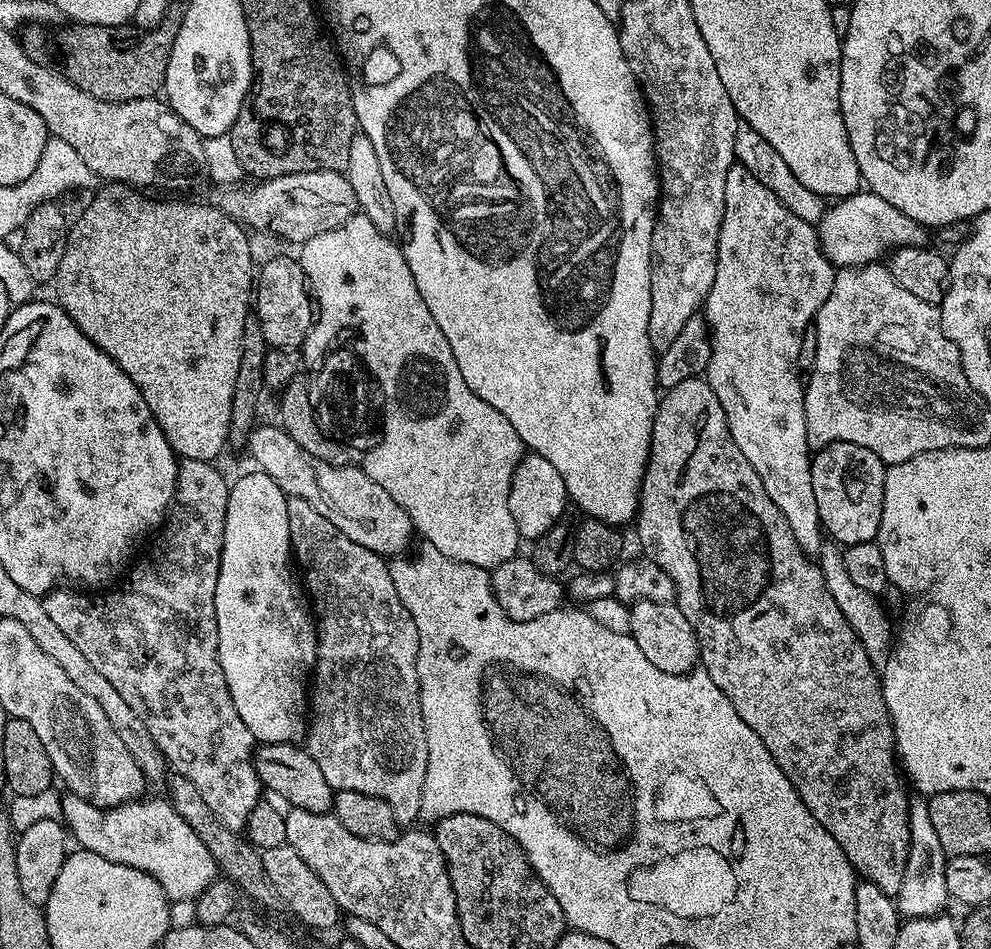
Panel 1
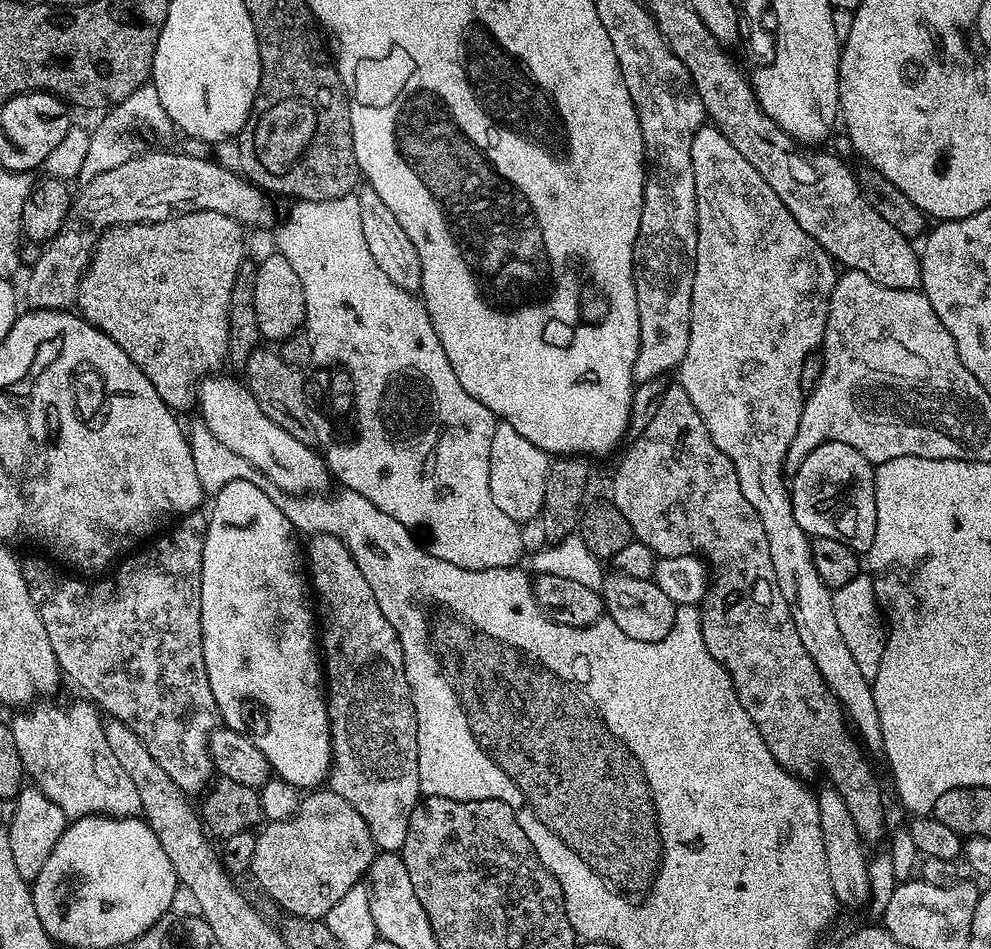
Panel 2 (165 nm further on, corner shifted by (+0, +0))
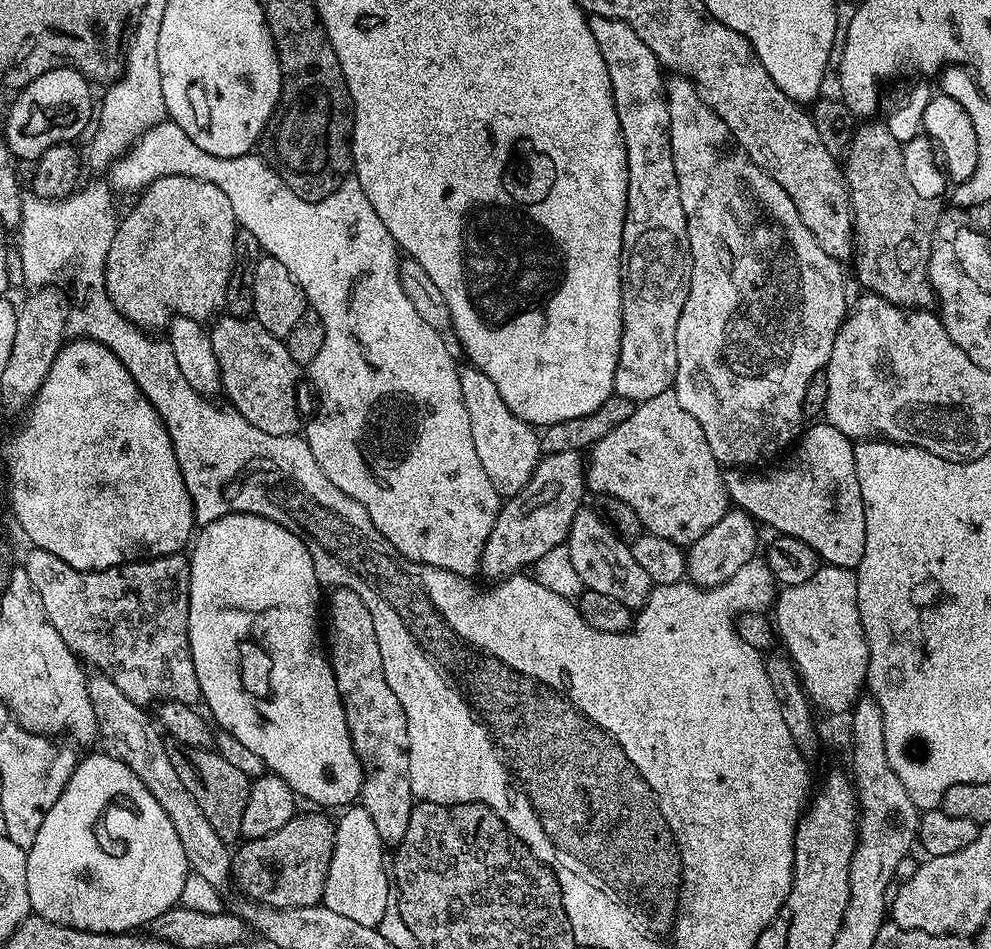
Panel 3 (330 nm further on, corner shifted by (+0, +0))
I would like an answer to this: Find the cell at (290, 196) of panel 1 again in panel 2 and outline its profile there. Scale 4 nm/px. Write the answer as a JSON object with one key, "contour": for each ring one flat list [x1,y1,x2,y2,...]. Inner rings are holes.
{"contour":[[181,150,175,152,144,152,132,156,126,162,122,162,122,166,114,166,114,170,106,170,106,174,98,174,98,178,87,181,83,185,84,189,80,193,75,193,74,199,68,205,68,213,66,214,66,222,62,222,62,226,58,230,58,234,53,236,51,240,43,245,44,253,37,258,32,264,32,273,28,276,28,304,29,309,35,310,38,308,49,308,50,310,68,310,76,303,76,295,80,289,80,279,84,277,84,271,88,268,88,264,92,260,92,254,96,250,96,243,100,241,101,236,110,228,115,228,117,224,153,224,154,222,162,222,168,220,172,216,181,216,187,212,205,212,206,210,214,210,220,214,226,214,236,219,242,226,249,226,253,224,256,228,264,228,272,220,272,204,267,195,261,189,257,188,251,180,244,179,243,175,230,172,228,169,223,168,220,164,215,164,215,159,209,158,194,158,188,157]]}

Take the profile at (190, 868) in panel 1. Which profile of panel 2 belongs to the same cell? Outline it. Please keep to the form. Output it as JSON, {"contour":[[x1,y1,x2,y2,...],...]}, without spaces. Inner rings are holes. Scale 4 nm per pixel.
{"contour":[[80,698,77,704,69,708,63,708,60,704,33,703,25,707,10,720,10,727,14,734,14,742,18,745,18,754,22,754,22,766,27,779,35,784,50,798,52,802,58,802,64,813,70,818,78,816,134,816,140,812,140,799,138,798,138,786,130,782,130,774,122,767,118,758,110,751,106,744,104,733,104,720,95,704,87,699]]}

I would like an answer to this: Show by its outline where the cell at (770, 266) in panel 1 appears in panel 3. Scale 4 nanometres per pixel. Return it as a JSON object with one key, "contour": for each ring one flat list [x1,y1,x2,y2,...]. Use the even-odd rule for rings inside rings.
{"contour":[[673,75,672,81,666,84,668,102,668,141,672,151,674,170,678,178,678,194,682,198,682,210,686,214,686,230,690,238,690,254,692,255,692,273,690,274,690,294,686,298,686,306,682,306,682,314,678,318,678,334,674,334,674,342,678,350,678,370,674,391,678,402,702,426,702,434,706,434,706,442,710,442,710,450,721,466,756,466,763,456,776,456,784,447,787,449,801,435,805,423,803,399,806,388,818,371,828,367,830,350,834,350,834,338,840,329,840,323,849,311,850,302,846,298,845,265,841,261,830,258,822,246,806,230,806,222,798,218,798,210,794,202,740,149,736,139,730,134,726,122,718,118,706,102,698,94,698,90,685,76]]}

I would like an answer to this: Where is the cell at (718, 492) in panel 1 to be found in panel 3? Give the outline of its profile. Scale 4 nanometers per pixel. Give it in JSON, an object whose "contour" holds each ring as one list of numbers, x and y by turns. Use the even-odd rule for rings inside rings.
{"contour":[[669,390,649,400,639,401,634,410,634,414,630,414,630,418,626,418,626,422,614,426,614,430,610,430,610,434,606,434,606,438,597,440,595,444,591,445,590,453,591,452,592,457,589,455,586,460,587,487,591,489,591,491,593,488,596,494,613,496,622,502,626,502,626,506,631,506,634,510,634,514,638,514,638,518,644,524,644,531,654,534,658,538,666,538,670,542,674,542,681,546,692,545,696,539,706,534,706,532,710,530,723,515,727,514,730,509,728,491,724,485,722,466,714,458,714,454,710,450,710,442,706,442,706,434,702,434,702,426,698,426,698,422,684,409,682,402,678,402,675,391]]}

